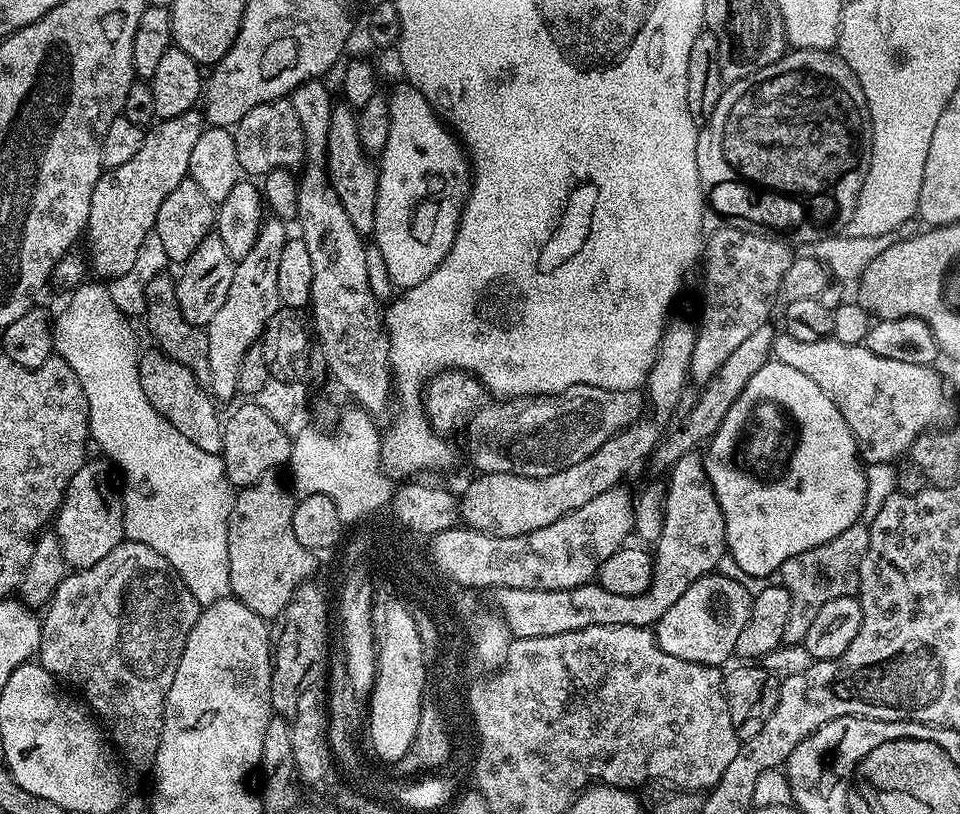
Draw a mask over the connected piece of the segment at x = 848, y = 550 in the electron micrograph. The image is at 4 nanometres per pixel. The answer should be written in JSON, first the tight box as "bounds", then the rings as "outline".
{"bounds":[778,524,868,644],"outline":[[[851,524],[838,538],[814,546],[814,550],[802,550],[794,558],[786,558],[778,573],[779,583],[790,594],[790,618],[786,618],[784,643],[803,644],[810,625],[818,615],[818,610],[839,596],[856,596],[860,590],[860,567],[862,554],[866,554],[868,545],[868,524]]]}

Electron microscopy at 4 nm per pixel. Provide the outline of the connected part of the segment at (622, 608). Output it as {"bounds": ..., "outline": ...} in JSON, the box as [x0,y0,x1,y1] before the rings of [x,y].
{"bounds":[594,451,727,628],"outline":[[[699,451],[682,454],[682,458],[678,458],[678,462],[672,465],[670,471],[667,473],[667,476],[667,492],[665,494],[665,524],[661,536],[657,538],[654,543],[652,581],[650,582],[650,586],[642,594],[634,594],[631,596],[630,594],[610,594],[604,587],[602,587],[601,584],[594,582],[594,626],[638,626],[639,628],[652,628],[659,622],[666,610],[670,609],[670,606],[674,605],[674,602],[678,601],[678,598],[681,598],[682,594],[685,594],[686,590],[690,589],[690,586],[692,586],[698,578],[707,576],[709,573],[715,571],[719,567],[719,565],[717,565],[718,562],[721,558],[725,557],[727,551],[727,544],[725,542],[725,519],[722,518],[721,507],[718,506],[717,496],[713,492],[713,487],[709,485],[703,455],[701,455]]]}

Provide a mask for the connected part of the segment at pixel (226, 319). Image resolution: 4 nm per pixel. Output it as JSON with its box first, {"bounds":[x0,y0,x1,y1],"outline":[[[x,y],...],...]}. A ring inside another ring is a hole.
{"bounds":[206,218,290,402],"outline":[[[268,218],[260,225],[260,233],[256,235],[254,246],[250,246],[250,254],[236,261],[234,282],[230,282],[230,294],[226,294],[226,302],[222,302],[222,310],[210,318],[206,326],[208,349],[210,350],[210,391],[217,401],[223,402],[237,395],[238,372],[242,366],[242,358],[251,348],[257,347],[263,337],[264,328],[270,318],[282,307],[278,298],[278,266],[280,265],[282,246],[290,238],[285,221]]]}

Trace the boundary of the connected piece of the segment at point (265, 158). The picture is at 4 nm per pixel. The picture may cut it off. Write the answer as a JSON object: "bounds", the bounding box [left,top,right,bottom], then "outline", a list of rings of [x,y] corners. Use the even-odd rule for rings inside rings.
{"bounds":[231,99,304,178],"outline":[[[291,99],[271,100],[254,106],[254,110],[242,114],[231,133],[234,150],[238,150],[238,162],[249,177],[263,178],[275,168],[295,169],[304,159],[304,135]]]}

